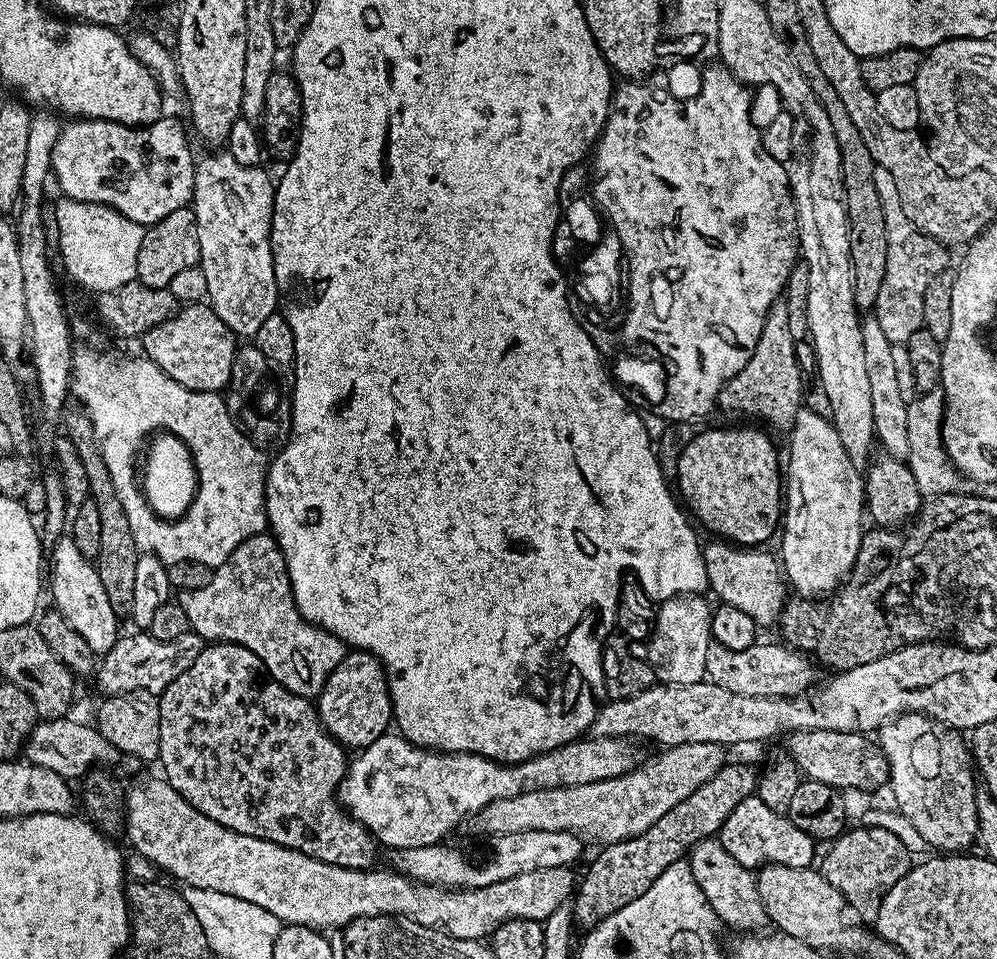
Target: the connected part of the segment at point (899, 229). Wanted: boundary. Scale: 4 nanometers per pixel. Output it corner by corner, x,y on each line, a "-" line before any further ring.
885,168
874,170
874,186
878,186
878,198
882,198
882,214
886,214
886,278
882,278
882,290
878,290
874,315
882,334
890,338
892,345
907,345
910,334
923,328
922,305
926,289
938,274
949,271
949,249
934,237
927,236
906,218
902,199
898,196
894,174

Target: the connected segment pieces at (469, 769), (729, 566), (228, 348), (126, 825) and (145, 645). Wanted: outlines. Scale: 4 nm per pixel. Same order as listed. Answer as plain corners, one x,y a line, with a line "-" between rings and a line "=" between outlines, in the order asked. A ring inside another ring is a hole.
389,730
378,742
359,749
351,757
348,773
338,789
338,799
345,812
353,816
365,830
388,850
430,846
441,843
444,835
455,824
467,821
478,810
498,802
500,798
514,798
523,792
537,792
547,788
569,788
590,782
602,782
618,778
632,771
638,763
636,748
631,739
622,736
595,736
573,740
541,756
532,756
521,764
499,764
485,756
475,756
469,752
434,752
431,748
420,748
407,738
=
728,542
716,543
720,544
705,543
702,548
711,595
716,595
715,599
721,604
735,606
738,610
744,611
745,614
750,614
750,618
754,618
754,622
761,629
770,627
780,615
783,617
786,612
786,595
784,596
786,577
777,557
773,553
772,557
770,553
764,552
768,550
761,550
756,546
733,546
=
201,302
181,307
169,320
154,326
142,337
142,344
143,355
174,378
174,382
195,392
223,393
230,382
230,366
234,366
238,337
211,306
=
163,778
140,780
132,789
127,789
122,801
122,828
125,833
128,831
128,840
137,857
149,860
157,869
165,868
174,879
181,880
181,885
230,894
234,898
242,898
242,902
254,902
254,906
270,910
270,914
285,925
301,924
317,930
340,930
353,920
367,916
395,916
435,928
454,938
483,941
507,920
545,921
574,892
571,867
534,870
530,874
518,874
518,878
506,878
506,882
494,882
494,886
453,890
437,884
418,884
395,870
376,872
327,864
293,848
283,848
269,840
223,828
218,822
206,818
206,814
194,810
194,806
190,806
190,802
186,802
186,798
182,798
182,794
178,794
178,790
171,788
=
188,631
182,634
182,638
162,642
147,634
136,634
140,636
121,635
112,649
102,656
94,673
94,680
100,683
105,697
117,696
130,690
146,690
157,694
166,690
178,674
182,674
196,661
198,654
206,642
195,632

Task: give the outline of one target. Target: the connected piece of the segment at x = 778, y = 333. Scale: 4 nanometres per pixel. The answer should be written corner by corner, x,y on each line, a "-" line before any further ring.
783,298
775,300
762,326
758,346
754,346
754,354
750,354
750,362
746,362
746,366
742,366
742,370
738,370
738,374
722,386
716,399
719,411
724,411
728,416
741,416
744,422
769,424
764,425
769,429
791,429
806,396
796,348
798,341
790,334
790,314
786,314
786,302

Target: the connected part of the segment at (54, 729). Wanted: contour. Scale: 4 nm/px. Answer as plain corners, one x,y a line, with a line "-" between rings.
72,719
40,720
24,741
22,749
27,763
37,764
46,770
54,770
54,774
63,776
69,782
75,781
75,776
76,779
83,777
90,768
112,766
118,759
114,745
106,742
106,738
102,738
102,734
95,726
91,723
79,724

